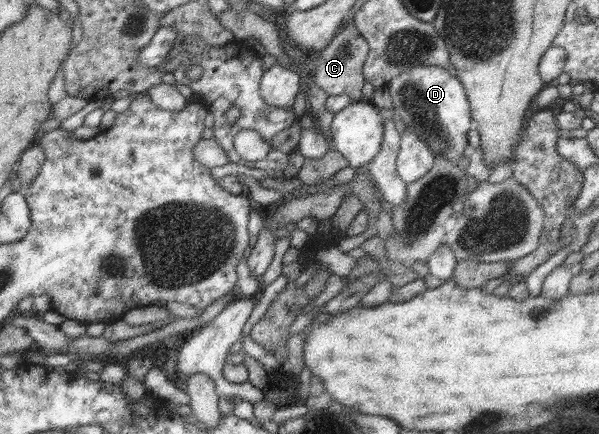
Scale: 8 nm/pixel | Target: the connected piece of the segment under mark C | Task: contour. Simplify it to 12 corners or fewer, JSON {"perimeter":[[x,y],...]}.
{"perimeter":[[338,30],[306,68],[328,96],[362,98],[368,45]]}

